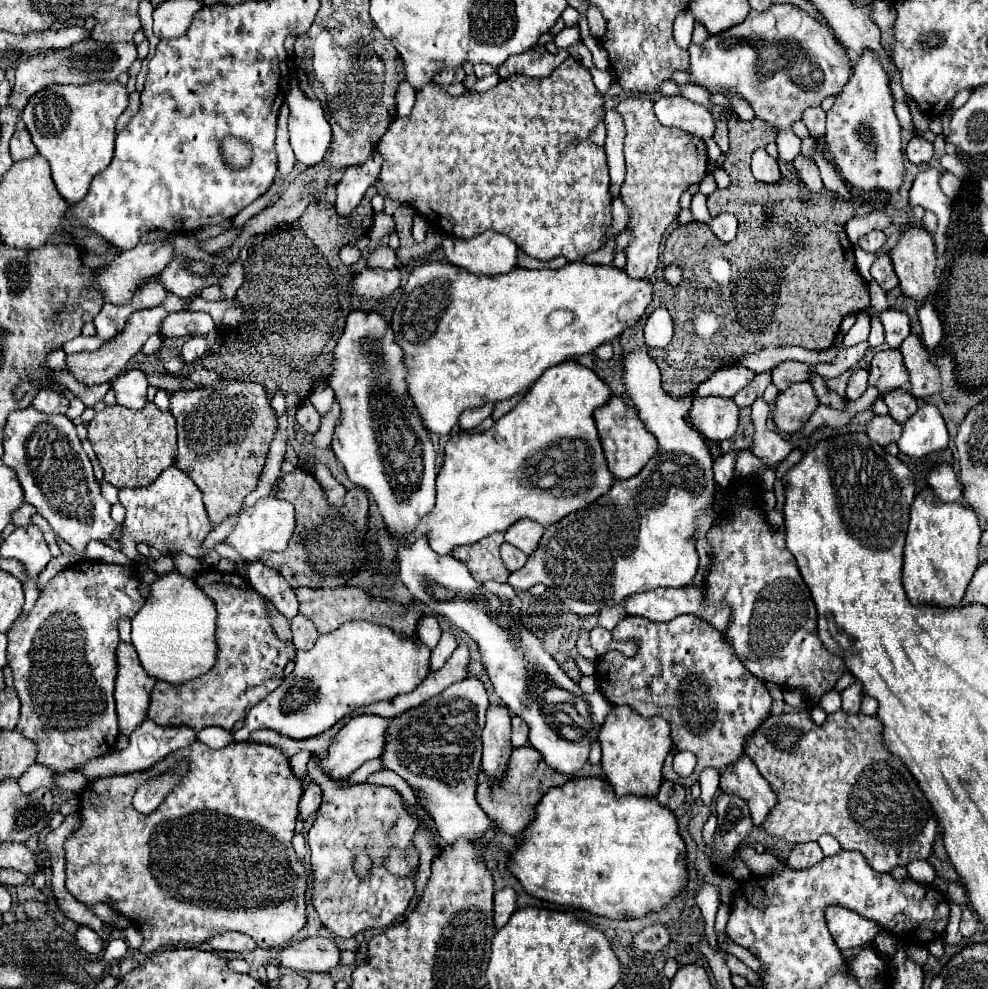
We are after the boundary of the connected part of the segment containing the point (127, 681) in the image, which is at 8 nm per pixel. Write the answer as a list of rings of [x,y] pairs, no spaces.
[[[120,642],[116,660],[118,660],[118,676],[114,698],[116,698],[118,726],[122,734],[130,734],[146,718],[150,690],[154,688],[156,680],[144,672],[132,644]]]

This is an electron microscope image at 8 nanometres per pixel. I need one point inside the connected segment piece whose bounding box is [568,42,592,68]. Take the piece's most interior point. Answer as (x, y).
(579, 51)

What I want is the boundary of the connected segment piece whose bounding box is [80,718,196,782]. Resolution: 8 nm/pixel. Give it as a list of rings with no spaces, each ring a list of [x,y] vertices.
[[[144,720],[132,734],[130,734],[130,746],[122,752],[110,752],[96,758],[90,758],[84,766],[80,766],[80,772],[86,776],[88,782],[94,782],[98,778],[106,778],[106,776],[120,776],[120,774],[130,774],[130,772],[140,772],[140,770],[148,770],[150,766],[154,766],[158,760],[162,760],[166,754],[184,748],[188,744],[192,744],[196,740],[196,734],[190,728],[164,728],[164,726],[156,726],[152,720]]]

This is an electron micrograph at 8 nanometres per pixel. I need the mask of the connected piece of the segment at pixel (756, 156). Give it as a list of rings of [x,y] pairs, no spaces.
[[[758,148],[752,154],[752,174],[756,180],[774,182],[776,178],[780,178],[780,168],[778,162],[772,156],[768,156],[764,148]]]

